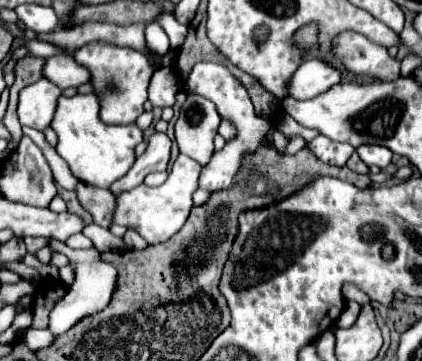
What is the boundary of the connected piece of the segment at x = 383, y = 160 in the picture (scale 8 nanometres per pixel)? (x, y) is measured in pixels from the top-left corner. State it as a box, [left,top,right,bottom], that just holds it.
[357,146,393,168]

